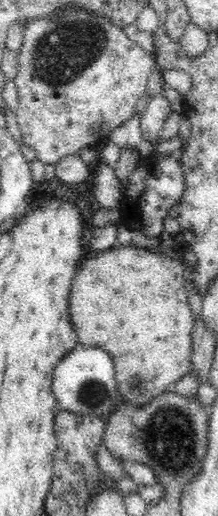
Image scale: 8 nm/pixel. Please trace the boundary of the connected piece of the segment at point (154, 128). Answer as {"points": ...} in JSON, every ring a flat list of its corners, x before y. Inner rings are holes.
{"points":[[163,95,151,98,147,103,145,113,140,116,142,139,149,142,160,141,159,134,161,134,163,125,171,113,171,103]]}

